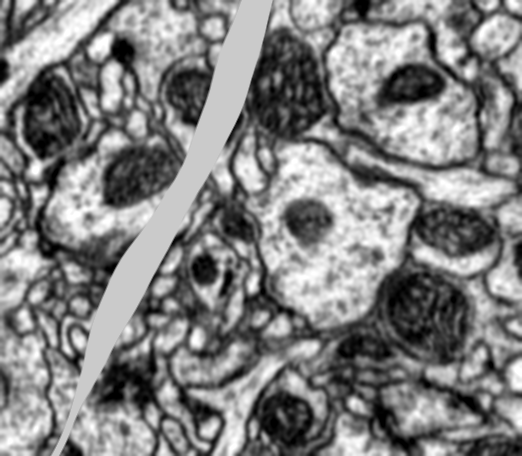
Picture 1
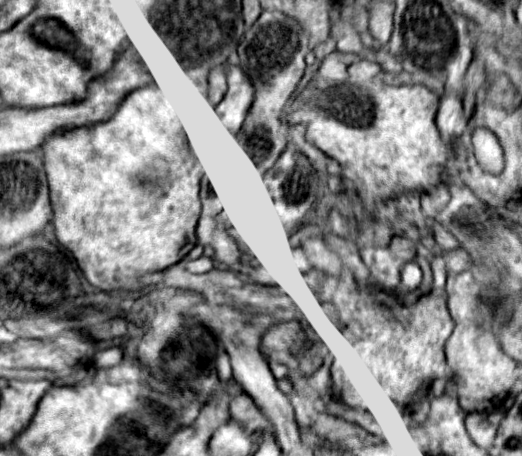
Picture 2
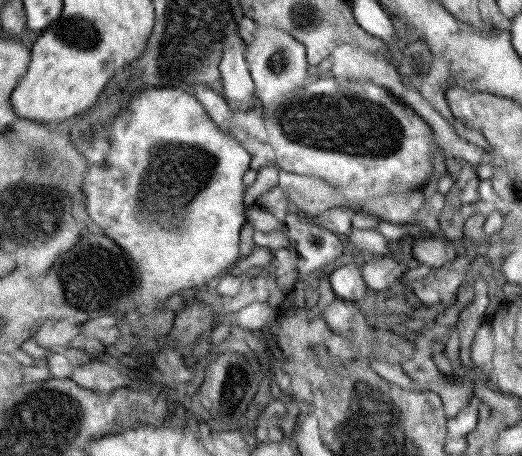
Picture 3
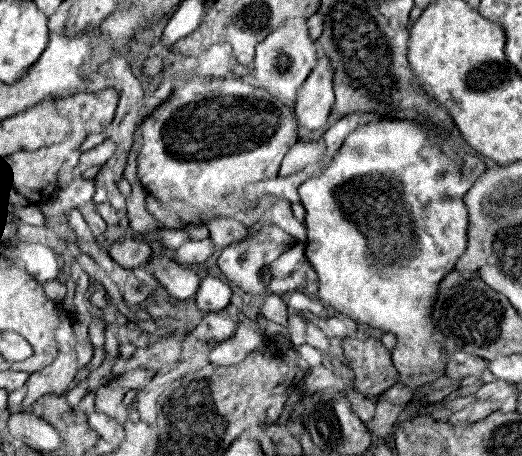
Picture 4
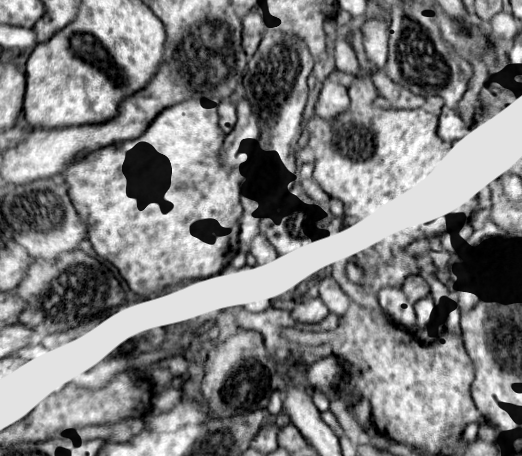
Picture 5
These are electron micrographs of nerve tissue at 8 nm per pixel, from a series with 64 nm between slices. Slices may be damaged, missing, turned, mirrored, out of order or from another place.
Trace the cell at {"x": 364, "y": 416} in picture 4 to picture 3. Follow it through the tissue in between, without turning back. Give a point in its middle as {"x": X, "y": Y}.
{"x": 170, "y": 363}

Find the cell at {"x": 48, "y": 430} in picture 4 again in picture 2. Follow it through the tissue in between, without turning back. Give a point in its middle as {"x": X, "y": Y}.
{"x": 387, "y": 454}

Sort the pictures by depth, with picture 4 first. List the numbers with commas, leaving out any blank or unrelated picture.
4, 3, 1, 2, 5

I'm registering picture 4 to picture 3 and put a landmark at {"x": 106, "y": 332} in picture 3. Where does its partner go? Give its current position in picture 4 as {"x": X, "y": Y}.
{"x": 458, "y": 368}

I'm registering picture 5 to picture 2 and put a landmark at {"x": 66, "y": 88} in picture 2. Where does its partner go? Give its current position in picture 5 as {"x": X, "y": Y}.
{"x": 95, "y": 107}

